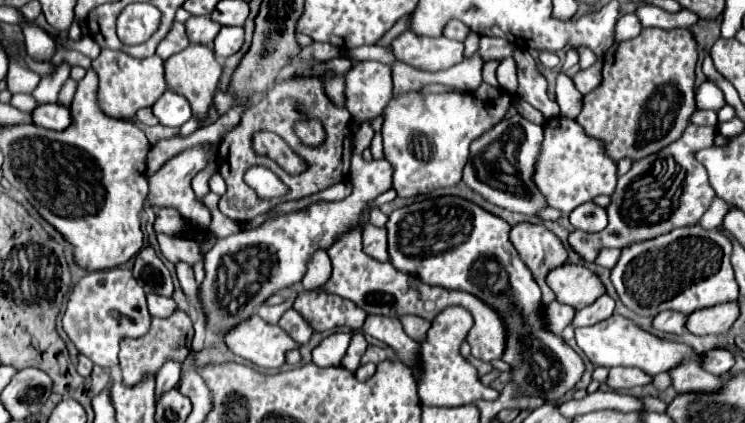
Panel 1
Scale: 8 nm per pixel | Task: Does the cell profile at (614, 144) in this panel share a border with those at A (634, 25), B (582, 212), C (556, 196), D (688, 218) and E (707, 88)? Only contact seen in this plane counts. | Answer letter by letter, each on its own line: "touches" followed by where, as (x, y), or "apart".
A: touches (630, 38)
B: apart
C: touches (597, 138)
D: touches (664, 146)
E: touches (695, 99)

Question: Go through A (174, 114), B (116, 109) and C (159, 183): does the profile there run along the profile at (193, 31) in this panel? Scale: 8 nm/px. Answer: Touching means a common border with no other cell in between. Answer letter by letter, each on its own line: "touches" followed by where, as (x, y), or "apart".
A: apart
B: apart
C: apart

